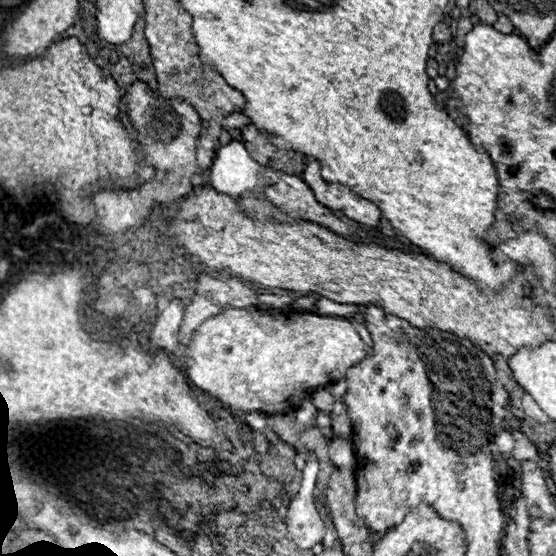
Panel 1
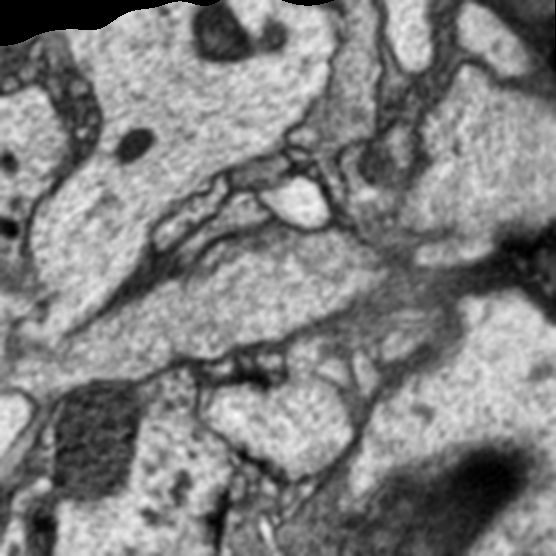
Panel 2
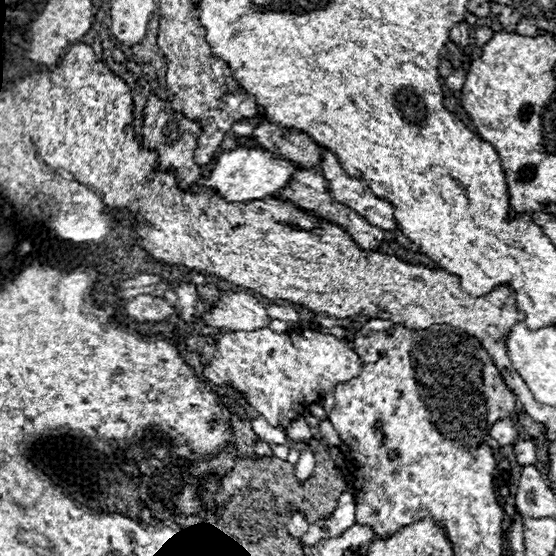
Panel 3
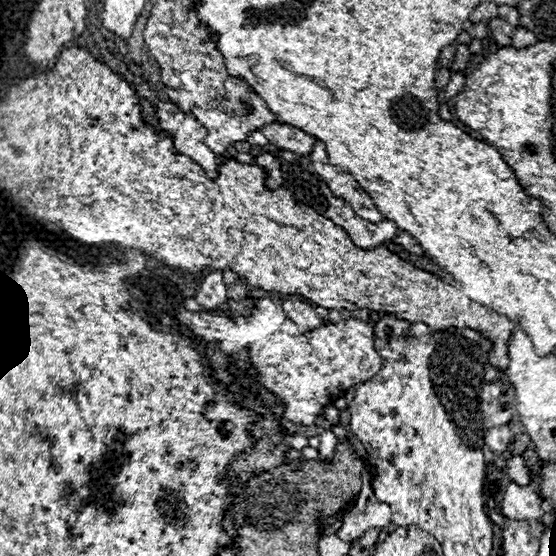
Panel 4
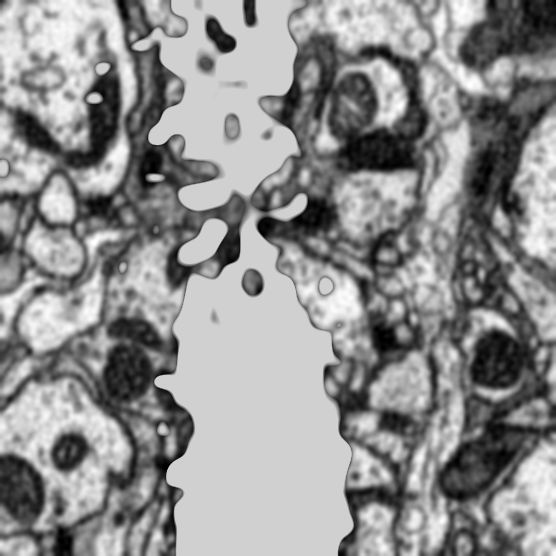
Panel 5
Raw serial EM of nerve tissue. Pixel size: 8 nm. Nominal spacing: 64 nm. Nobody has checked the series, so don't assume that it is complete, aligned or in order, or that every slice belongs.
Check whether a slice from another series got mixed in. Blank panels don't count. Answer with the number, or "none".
5

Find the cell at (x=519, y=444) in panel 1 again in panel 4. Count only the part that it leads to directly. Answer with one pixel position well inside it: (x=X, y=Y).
(x=518, y=472)

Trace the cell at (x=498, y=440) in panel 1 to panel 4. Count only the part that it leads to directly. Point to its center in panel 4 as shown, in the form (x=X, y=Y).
(x=499, y=439)

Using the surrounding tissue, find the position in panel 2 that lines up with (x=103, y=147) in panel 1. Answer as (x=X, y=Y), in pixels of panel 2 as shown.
(x=448, y=191)

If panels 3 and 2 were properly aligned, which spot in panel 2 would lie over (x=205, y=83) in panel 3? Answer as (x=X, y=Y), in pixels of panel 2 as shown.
(x=335, y=115)

